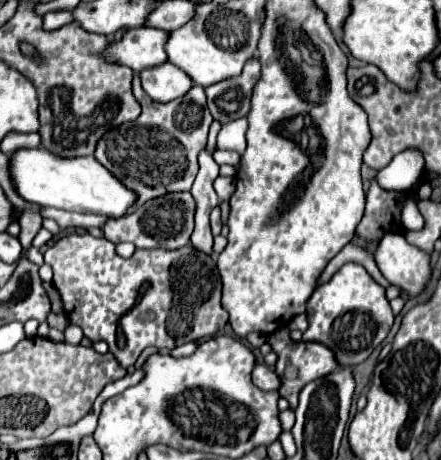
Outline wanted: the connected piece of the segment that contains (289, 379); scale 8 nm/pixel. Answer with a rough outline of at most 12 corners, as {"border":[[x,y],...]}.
{"border":[[288,328],[268,342],[278,354],[278,392],[298,406],[310,380],[338,368],[330,348],[292,342]]}

